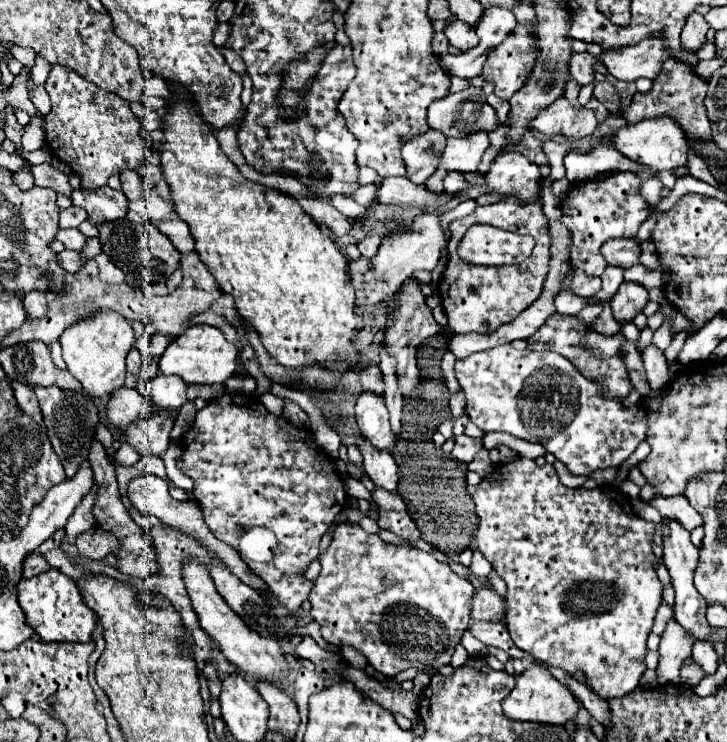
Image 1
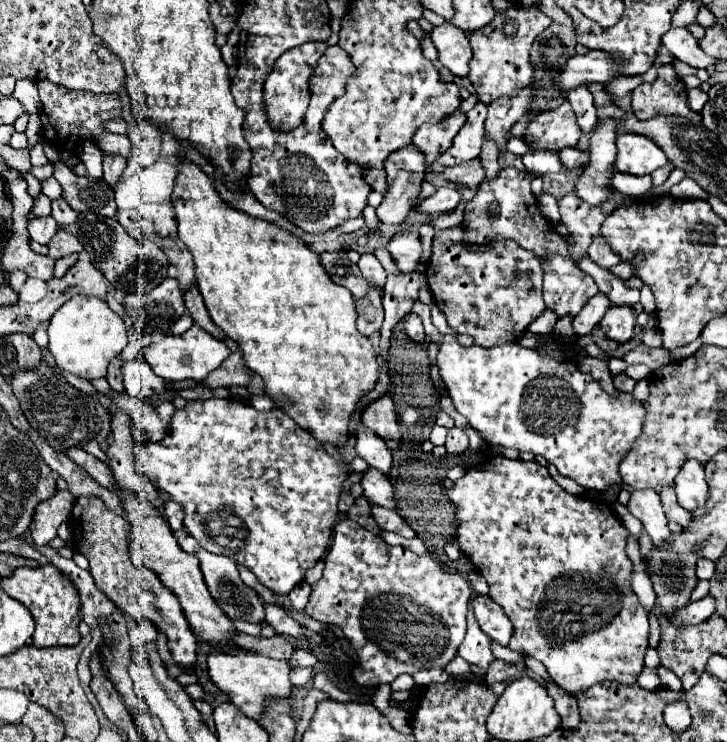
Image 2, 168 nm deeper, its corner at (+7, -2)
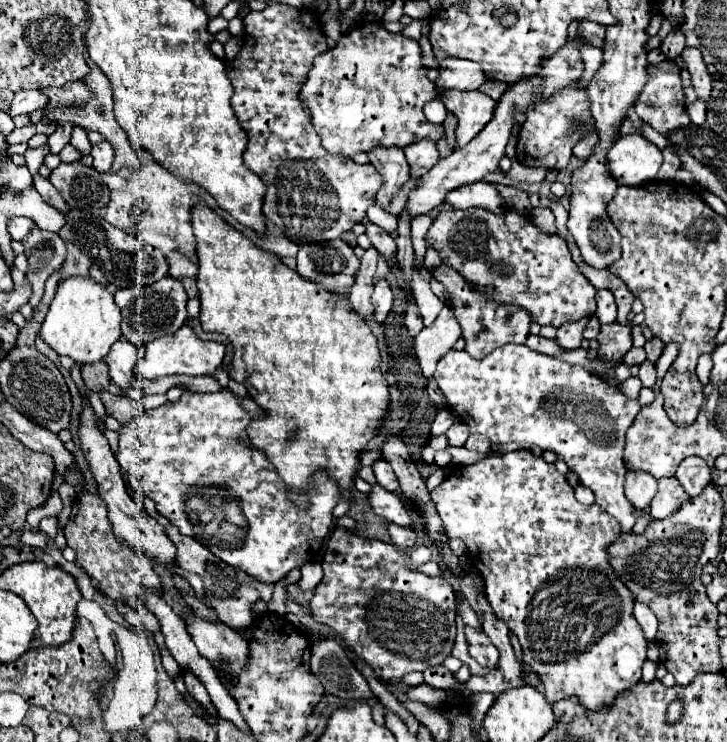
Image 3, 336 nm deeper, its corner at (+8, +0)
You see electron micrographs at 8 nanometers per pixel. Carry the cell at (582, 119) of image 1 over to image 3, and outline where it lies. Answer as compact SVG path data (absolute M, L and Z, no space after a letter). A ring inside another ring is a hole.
M570 84L568 88L564 88L564 92L556 92L556 96L550 96L544 104L536 104L532 112L526 112L526 122L522 124L518 136L516 160L530 168L548 166L554 170L562 170L568 166L574 144L586 134L590 124L592 114L588 112L586 90Z

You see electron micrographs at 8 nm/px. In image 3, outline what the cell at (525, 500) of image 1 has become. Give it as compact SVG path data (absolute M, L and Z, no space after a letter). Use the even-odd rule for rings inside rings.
M530 450L490 454L488 458L476 462L476 464L458 466L450 476L446 476L446 480L438 488L434 488L430 492L430 496L444 522L446 536L460 538L466 544L466 554L468 554L470 562L484 578L484 592L486 592L488 602L492 604L496 616L500 620L504 620L508 624L508 628L518 636L520 646L524 650L524 664L528 664L534 672L540 674L542 684L544 684L544 696L548 698L550 704L554 704L562 698L568 698L568 696L578 696L580 702L588 710L596 710L596 708L612 704L616 694L632 688L632 684L636 684L642 678L642 664L646 660L646 638L644 638L640 624L636 622L636 618L632 614L634 596L632 596L632 592L628 592L624 582L614 574L614 570L608 562L608 546L614 544L622 534L620 524L612 516L608 516L608 512L604 512L598 504L592 504L592 506L580 504L574 498L574 488L566 482L566 478L562 474L558 474L554 464L546 464L542 456L540 458L534 456Z

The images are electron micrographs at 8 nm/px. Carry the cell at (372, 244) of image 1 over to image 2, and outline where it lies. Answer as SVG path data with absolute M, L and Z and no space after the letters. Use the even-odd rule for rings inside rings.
M363 254L363 256L361 256L361 260L359 260L359 268L361 268L363 278L365 278L367 282L371 282L379 292L383 292L387 272L383 270L381 262L379 262L373 254Z

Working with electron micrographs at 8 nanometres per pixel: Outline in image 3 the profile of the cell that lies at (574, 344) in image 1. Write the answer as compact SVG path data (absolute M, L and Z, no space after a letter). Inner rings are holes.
M630 376L628 380L620 382L618 388L620 388L620 392L624 392L624 396L628 396L628 398L636 398L638 392L640 392L640 388L642 388L642 384L640 384L640 380L638 380L636 376Z

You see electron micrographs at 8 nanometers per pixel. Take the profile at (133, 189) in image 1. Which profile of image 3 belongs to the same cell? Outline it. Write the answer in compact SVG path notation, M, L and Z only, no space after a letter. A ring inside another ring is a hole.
M102 142L102 144L94 144L92 146L92 158L94 158L94 168L98 172L110 172L112 162L116 158L116 152L114 152L112 144Z

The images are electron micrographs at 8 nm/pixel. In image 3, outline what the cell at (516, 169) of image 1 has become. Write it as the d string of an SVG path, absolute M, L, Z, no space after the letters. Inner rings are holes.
M484 208L446 210L436 216L426 238L434 244L444 264L462 272L488 298L526 308L538 324L562 326L596 310L596 288L572 260L568 244L560 236L544 234L528 214L506 210L504 216Z

